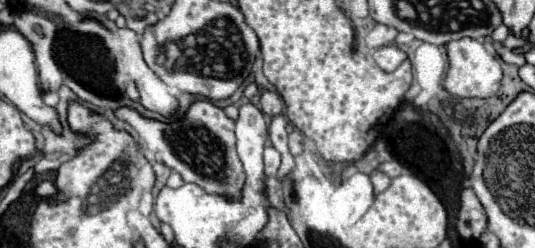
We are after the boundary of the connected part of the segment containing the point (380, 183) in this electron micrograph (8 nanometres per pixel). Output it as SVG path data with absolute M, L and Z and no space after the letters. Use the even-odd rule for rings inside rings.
M374 170L374 172L370 174L370 178L372 178L372 186L374 186L374 192L376 192L376 194L384 192L384 190L390 186L390 178L388 178L384 172L380 172L380 170Z

